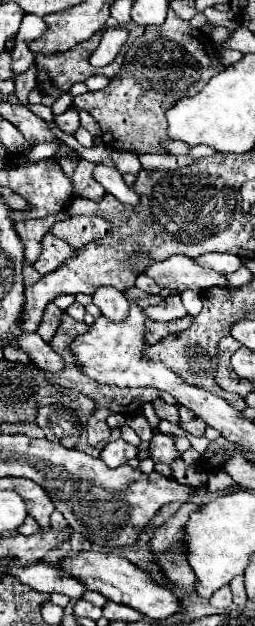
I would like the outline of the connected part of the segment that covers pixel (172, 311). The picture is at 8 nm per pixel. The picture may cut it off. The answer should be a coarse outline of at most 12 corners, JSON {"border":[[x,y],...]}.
{"border":[[169,296],[159,306],[145,308],[157,322],[171,322],[187,316],[181,296]]}

